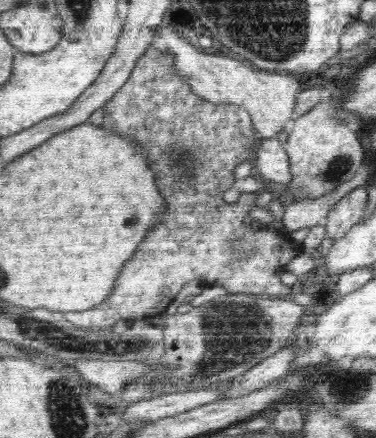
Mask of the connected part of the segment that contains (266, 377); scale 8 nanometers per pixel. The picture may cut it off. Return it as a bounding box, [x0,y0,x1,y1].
[224,340,301,398]

